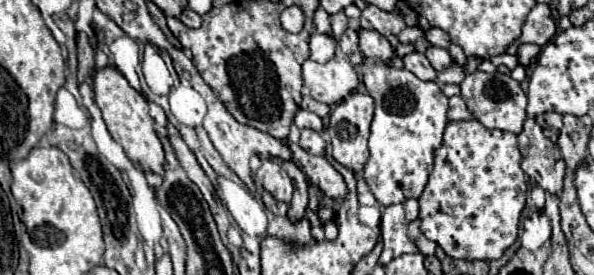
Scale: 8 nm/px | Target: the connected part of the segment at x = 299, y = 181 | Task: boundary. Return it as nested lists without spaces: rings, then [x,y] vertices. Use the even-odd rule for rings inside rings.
[[[284,161],[282,167],[288,171],[288,175],[292,179],[292,185],[294,185],[294,199],[290,203],[288,217],[290,217],[290,221],[302,221],[302,219],[306,219],[306,209],[308,209],[308,183],[306,183],[306,177],[292,161]]]

